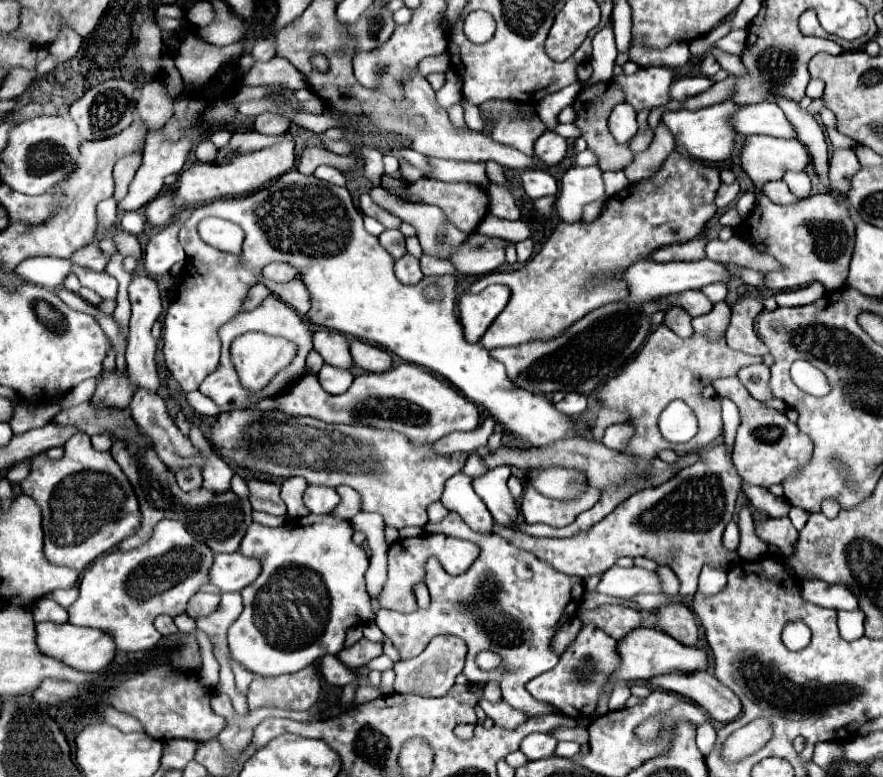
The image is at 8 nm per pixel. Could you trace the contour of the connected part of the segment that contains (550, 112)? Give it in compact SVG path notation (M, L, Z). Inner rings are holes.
M583 81L575 82L559 92L547 95L535 105L535 111L546 124L548 131L552 131L558 125L558 114L562 109L575 101L585 84L586 82Z

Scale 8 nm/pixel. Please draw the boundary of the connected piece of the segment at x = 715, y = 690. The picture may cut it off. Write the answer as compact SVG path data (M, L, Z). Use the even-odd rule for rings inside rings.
M708 672L662 674L650 678L648 686L652 690L668 690L696 702L718 722L730 722L742 712L742 704L735 694Z

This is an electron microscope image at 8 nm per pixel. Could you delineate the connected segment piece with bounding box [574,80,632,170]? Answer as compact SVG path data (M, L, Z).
M610 80L610 82L598 82L592 86L586 86L580 92L578 100L580 100L580 108L576 108L574 124L580 128L582 138L588 142L588 150L592 150L598 156L598 168L600 170L622 170L624 166L628 166L632 162L632 150L628 146L616 142L608 130L610 110L624 100L624 92L622 92L620 84Z

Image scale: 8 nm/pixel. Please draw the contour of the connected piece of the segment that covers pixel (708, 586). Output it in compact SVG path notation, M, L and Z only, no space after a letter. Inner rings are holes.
M706 564L700 572L698 590L704 594L718 594L724 586L726 586L726 570L716 570Z

